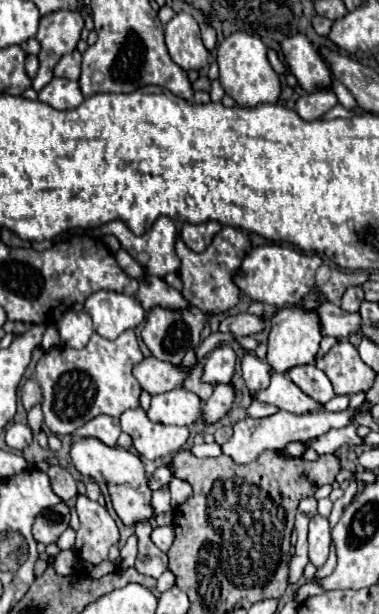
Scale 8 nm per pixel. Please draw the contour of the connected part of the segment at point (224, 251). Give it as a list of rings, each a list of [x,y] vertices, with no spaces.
[[[222,227],[222,231],[214,237],[212,245],[204,253],[192,253],[178,237],[176,253],[182,259],[180,279],[184,283],[182,289],[184,297],[188,297],[188,301],[192,301],[192,305],[204,313],[224,315],[226,311],[230,311],[238,303],[238,295],[240,295],[240,289],[234,285],[232,277],[240,267],[240,261],[244,259],[244,253],[248,249],[250,249],[248,235],[234,227]]]

